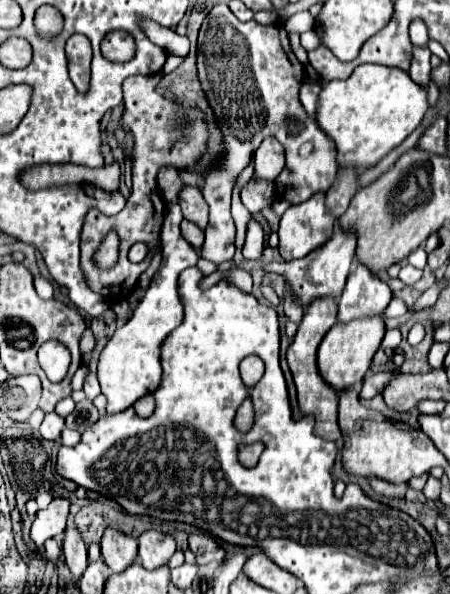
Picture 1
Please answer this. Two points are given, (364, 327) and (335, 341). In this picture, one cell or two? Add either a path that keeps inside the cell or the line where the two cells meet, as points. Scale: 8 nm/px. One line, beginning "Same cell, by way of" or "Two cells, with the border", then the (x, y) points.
Same cell, by way of (350, 332)

